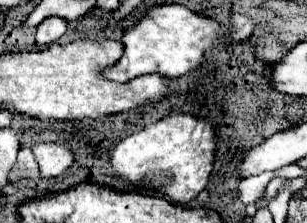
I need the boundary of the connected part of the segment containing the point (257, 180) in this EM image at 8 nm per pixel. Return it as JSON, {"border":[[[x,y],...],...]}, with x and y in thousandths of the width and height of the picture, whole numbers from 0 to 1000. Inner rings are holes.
{"border":[[[876,767],[876,776],[850,776],[850,785],[837,785],[837,794],[811,794],[811,803],[779,812],[772,865],[779,865],[785,910],[792,910],[792,919],[818,919],[818,910],[844,901],[857,848],[870,839],[870,821],[876,821],[889,794],[896,794],[896,776]]]}

